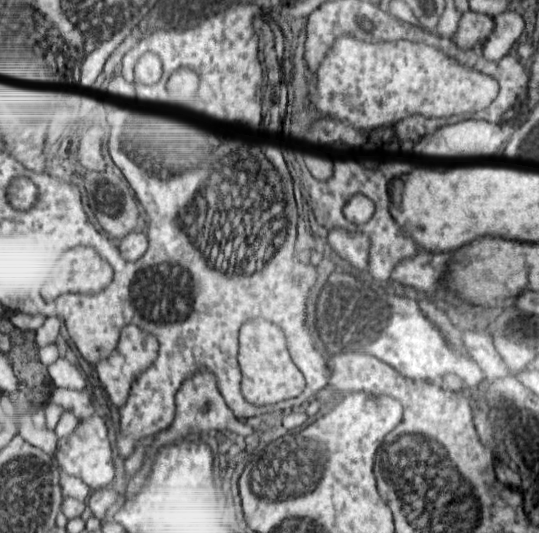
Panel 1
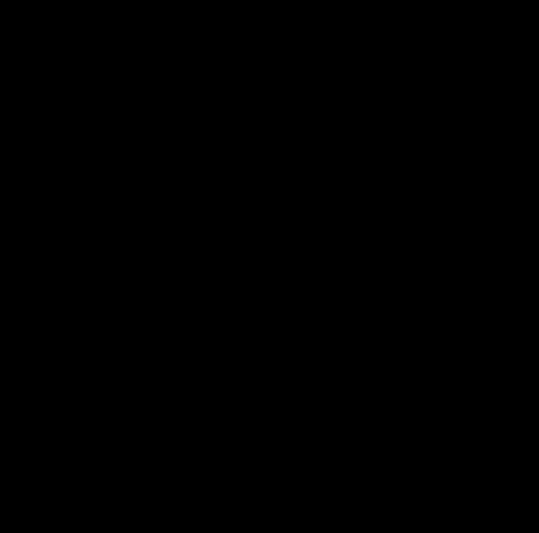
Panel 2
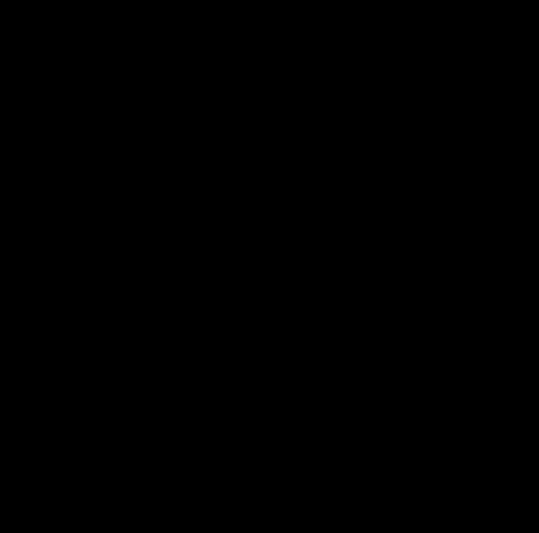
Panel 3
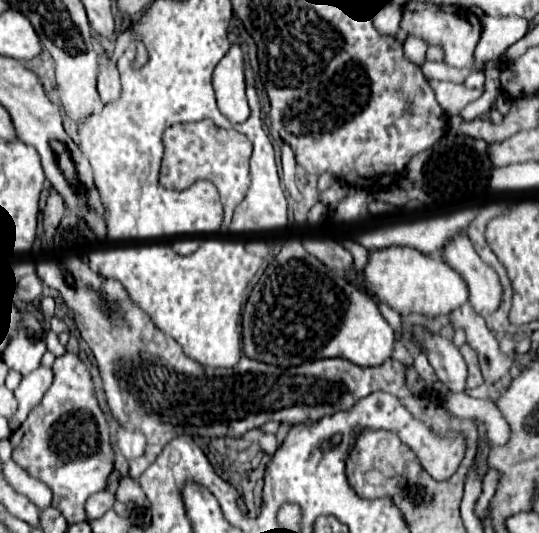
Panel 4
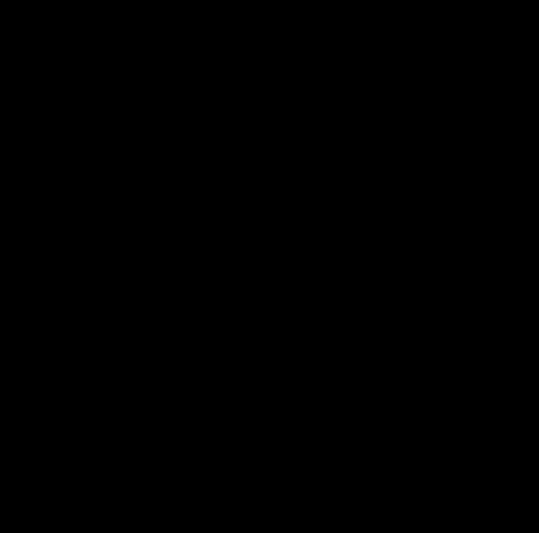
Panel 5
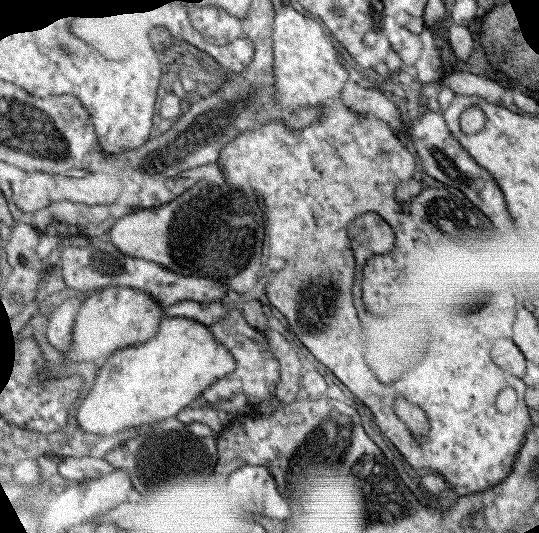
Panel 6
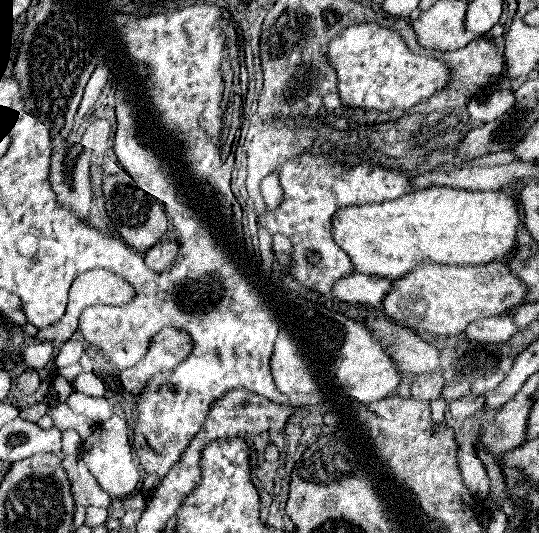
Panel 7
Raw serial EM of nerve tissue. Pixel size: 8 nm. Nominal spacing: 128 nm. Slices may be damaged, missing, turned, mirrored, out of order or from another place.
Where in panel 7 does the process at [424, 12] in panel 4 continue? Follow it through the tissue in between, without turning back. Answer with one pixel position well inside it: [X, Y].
[449, 34]

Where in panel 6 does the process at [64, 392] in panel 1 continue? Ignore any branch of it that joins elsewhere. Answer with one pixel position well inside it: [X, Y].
[407, 45]

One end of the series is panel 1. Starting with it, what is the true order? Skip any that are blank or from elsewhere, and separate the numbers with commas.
1, 7, 6, 4

